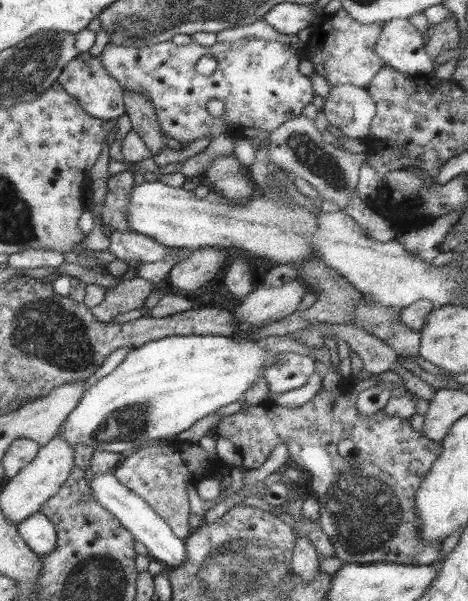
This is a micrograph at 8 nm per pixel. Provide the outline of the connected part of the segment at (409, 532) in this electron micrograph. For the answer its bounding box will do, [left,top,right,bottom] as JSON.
[213,385,448,566]

